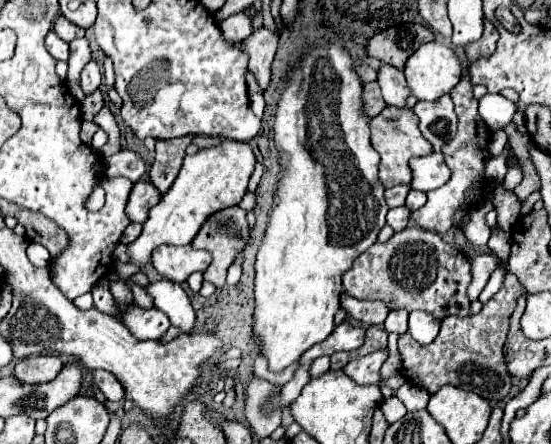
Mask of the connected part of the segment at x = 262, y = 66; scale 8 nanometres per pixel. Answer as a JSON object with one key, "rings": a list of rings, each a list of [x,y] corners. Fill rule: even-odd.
{"rings":[[[259,28],[253,36],[245,40],[245,52],[249,54],[249,72],[255,76],[259,84],[259,92],[263,94],[271,80],[271,62],[277,50],[277,36],[267,28]]]}

